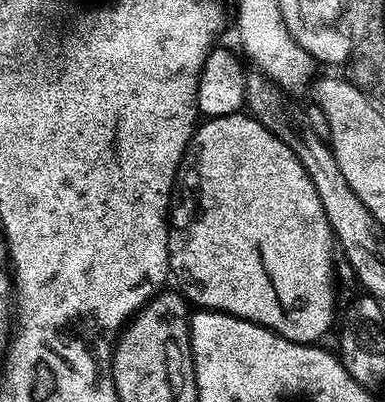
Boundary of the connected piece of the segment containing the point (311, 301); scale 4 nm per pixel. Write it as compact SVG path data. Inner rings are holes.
M235 114L232 116L211 116L203 119L198 127L194 129L194 137L190 139L190 144L186 147L186 152L182 155L182 163L176 177L176 199L173 201L168 217L168 227L170 229L170 241L168 242L168 250L170 251L170 270L173 279L178 279L177 287L180 289L183 296L191 305L197 306L202 310L211 312L227 312L230 316L236 318L244 318L253 324L264 326L268 330L272 330L278 336L288 338L297 344L314 344L326 331L330 328L330 323L334 320L334 252L336 256L336 241L334 239L334 229L330 227L328 222L328 214L324 214L324 206L320 206L320 194L316 194L316 186L312 186L312 178L308 178L308 174L304 170L304 166L300 166L300 158L296 158L296 154L292 154L292 150L288 150L288 146L284 146L284 142L280 142L280 138L276 138L266 129L259 120L255 120L249 114Z

